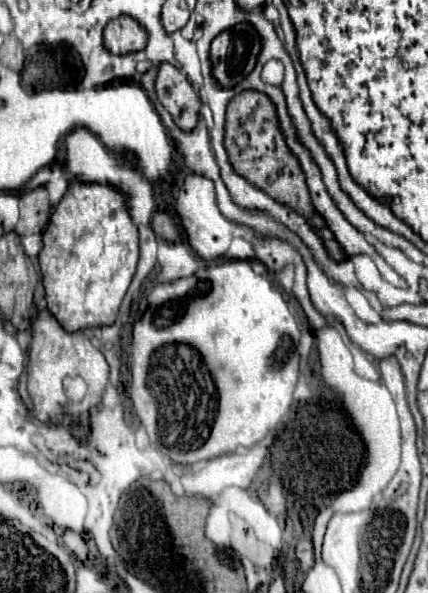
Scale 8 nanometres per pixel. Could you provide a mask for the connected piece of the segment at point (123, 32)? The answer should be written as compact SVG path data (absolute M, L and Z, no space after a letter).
M120 16L106 24L104 28L104 46L112 54L138 52L146 46L148 32L132 16Z

